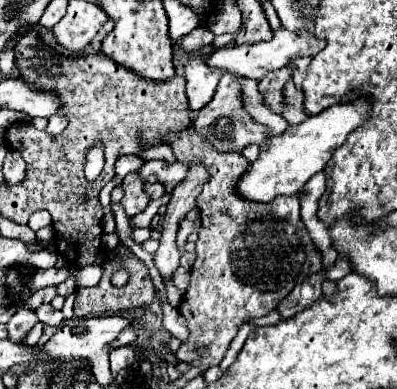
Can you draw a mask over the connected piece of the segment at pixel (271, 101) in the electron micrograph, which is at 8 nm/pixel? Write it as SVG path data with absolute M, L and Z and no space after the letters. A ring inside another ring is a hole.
M284 66L282 70L274 70L270 74L266 74L260 84L258 84L258 90L262 92L262 98L266 102L266 106L272 110L272 112L282 112L284 108L284 96L282 96L282 88L284 84L290 80L290 68Z

